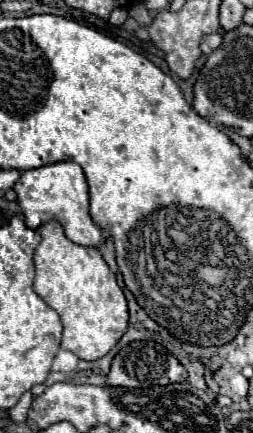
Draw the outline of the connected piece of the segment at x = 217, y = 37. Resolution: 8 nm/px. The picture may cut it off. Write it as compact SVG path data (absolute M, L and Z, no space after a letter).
M212 33L212 35L204 35L204 39L200 41L200 49L204 55L210 55L216 47L220 47L222 43L222 35L220 33Z

